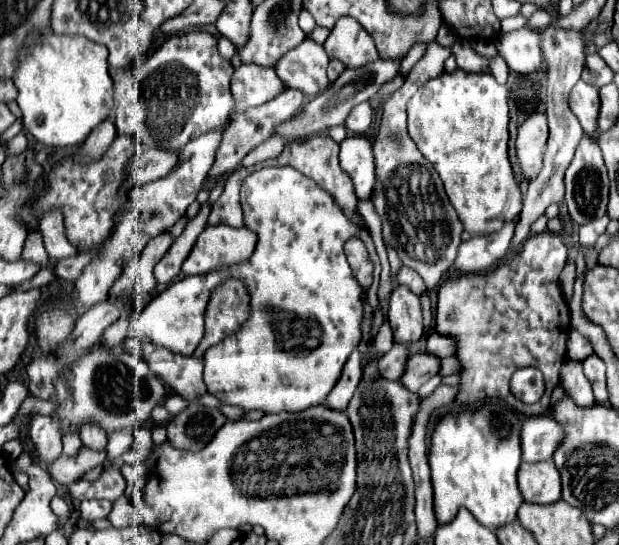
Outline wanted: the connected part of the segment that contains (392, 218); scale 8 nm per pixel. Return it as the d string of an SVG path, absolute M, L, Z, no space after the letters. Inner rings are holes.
M436 41L426 47L422 59L410 69L404 85L386 99L380 129L374 141L374 163L376 163L376 183L372 191L372 201L382 217L384 241L390 243L402 263L414 269L426 283L428 289L434 289L444 275L450 273L458 245L462 243L462 223L448 201L444 185L434 171L432 163L416 149L406 131L406 103L416 93L420 85L428 79L438 77L444 71L444 61L450 57L450 49L438 45ZM394 135L400 141L392 141Z

